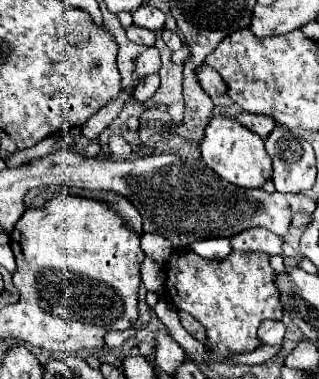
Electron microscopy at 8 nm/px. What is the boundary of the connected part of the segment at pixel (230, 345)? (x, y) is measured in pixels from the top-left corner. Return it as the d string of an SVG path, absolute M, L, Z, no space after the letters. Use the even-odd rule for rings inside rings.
M186 251L186 253L182 253L182 255L174 253L172 259L168 261L168 267L166 267L166 283L164 283L166 291L164 291L164 293L166 293L166 297L174 303L176 309L190 313L194 319L198 319L198 321L204 325L204 329L206 329L206 347L208 347L216 357L228 357L228 355L234 355L234 353L248 353L248 351L258 349L258 347L262 345L262 341L258 339L256 331L258 331L258 325L262 323L262 319L282 319L282 307L280 307L280 301L278 301L278 295L276 295L276 285L272 283L274 269L272 269L270 263L268 263L268 255L266 255L266 253L240 253L240 251L232 251L224 261L206 261L206 259L198 257L198 255L192 253L192 251ZM182 255L188 259L188 265L180 269L180 267L178 267L178 259L180 259Z

